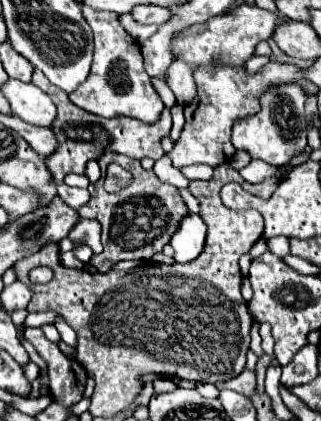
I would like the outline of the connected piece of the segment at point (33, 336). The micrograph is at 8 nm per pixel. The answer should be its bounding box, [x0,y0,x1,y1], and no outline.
[24,329,86,405]

